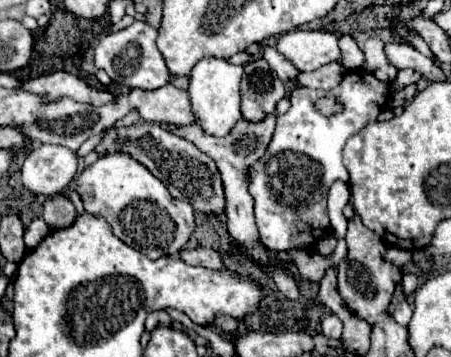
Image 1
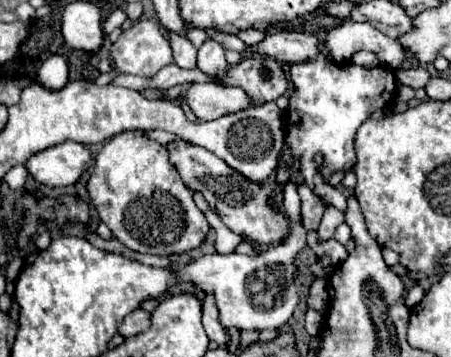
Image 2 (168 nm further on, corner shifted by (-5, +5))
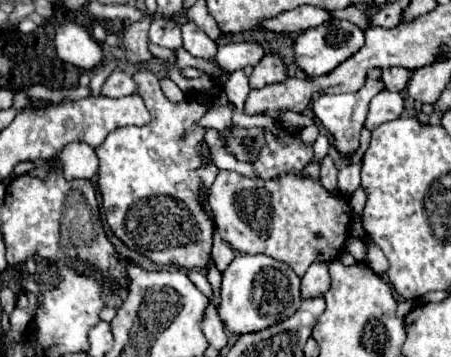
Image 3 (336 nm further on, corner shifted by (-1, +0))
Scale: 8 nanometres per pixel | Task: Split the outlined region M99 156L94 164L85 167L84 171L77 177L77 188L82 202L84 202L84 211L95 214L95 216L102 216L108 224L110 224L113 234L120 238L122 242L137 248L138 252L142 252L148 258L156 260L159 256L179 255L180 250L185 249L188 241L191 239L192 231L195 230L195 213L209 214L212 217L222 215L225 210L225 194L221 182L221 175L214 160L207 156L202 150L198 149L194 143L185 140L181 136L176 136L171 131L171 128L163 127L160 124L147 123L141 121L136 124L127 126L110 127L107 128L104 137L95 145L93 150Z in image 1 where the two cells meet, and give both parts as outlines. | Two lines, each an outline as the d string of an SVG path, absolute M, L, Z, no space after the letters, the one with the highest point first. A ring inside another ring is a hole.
M141 121L127 126L107 128L104 137L93 150L99 157L126 153L137 160L153 176L161 180L174 198L186 200L195 213L209 214L212 217L222 215L225 210L225 194L221 175L214 160L198 149L194 143L176 136L171 128L160 124Z
M126 153L99 157L94 164L85 167L77 177L77 185L75 191L84 202L84 211L102 216L110 224L116 237L132 248L137 248L138 252L142 252L152 260L156 260L159 256L179 255L180 250L185 249L190 241L192 231L195 230L194 208L186 200L171 196L161 180Z

